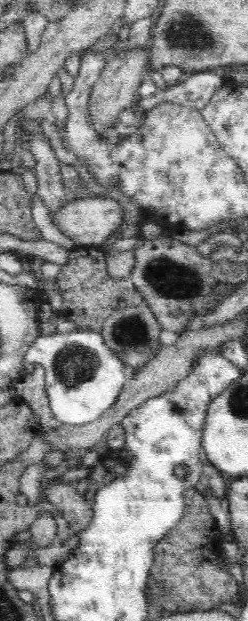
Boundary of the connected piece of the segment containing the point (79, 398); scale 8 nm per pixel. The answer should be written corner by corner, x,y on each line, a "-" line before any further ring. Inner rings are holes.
77,328
69,333
38,336
29,346
23,364
42,365
53,417
65,425
83,425
104,415
127,383
123,362
107,347
103,336

